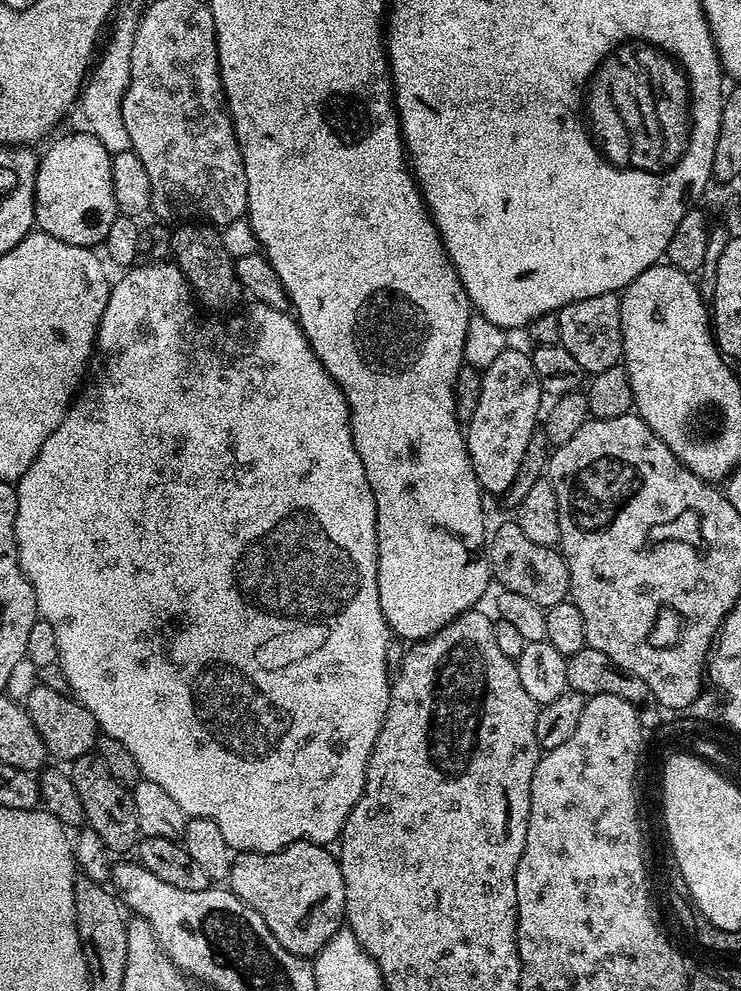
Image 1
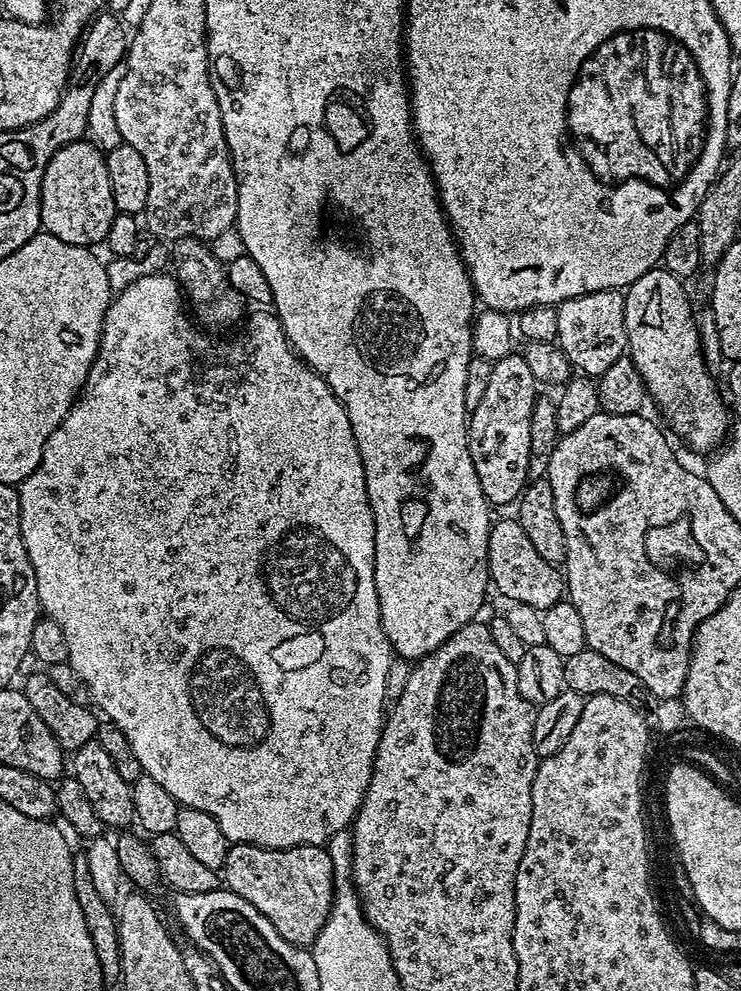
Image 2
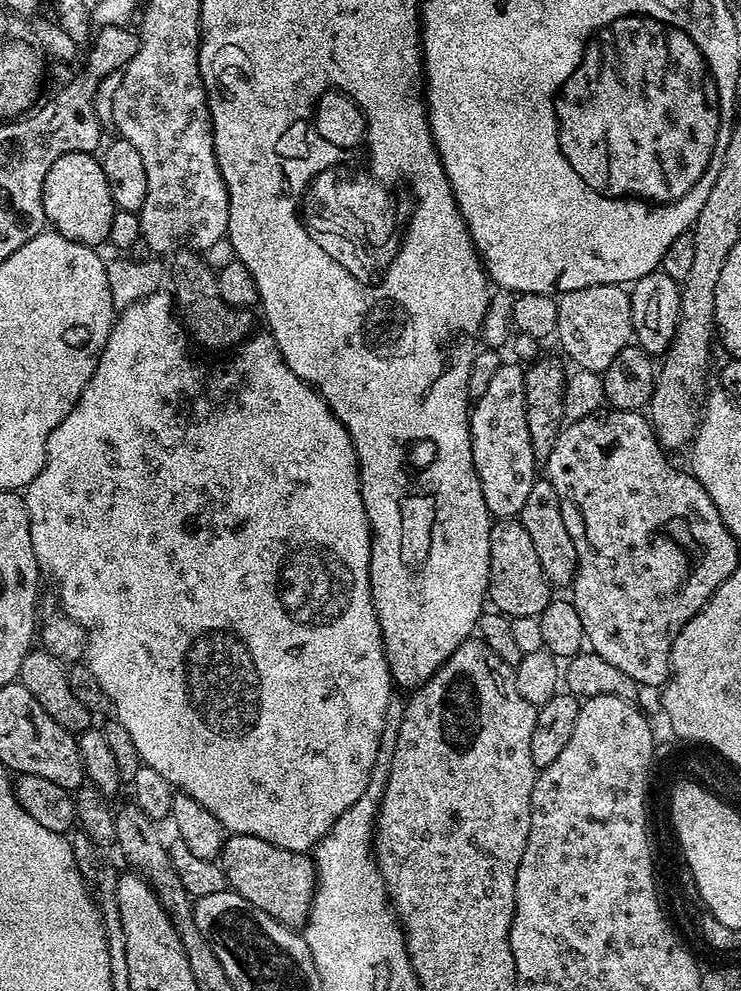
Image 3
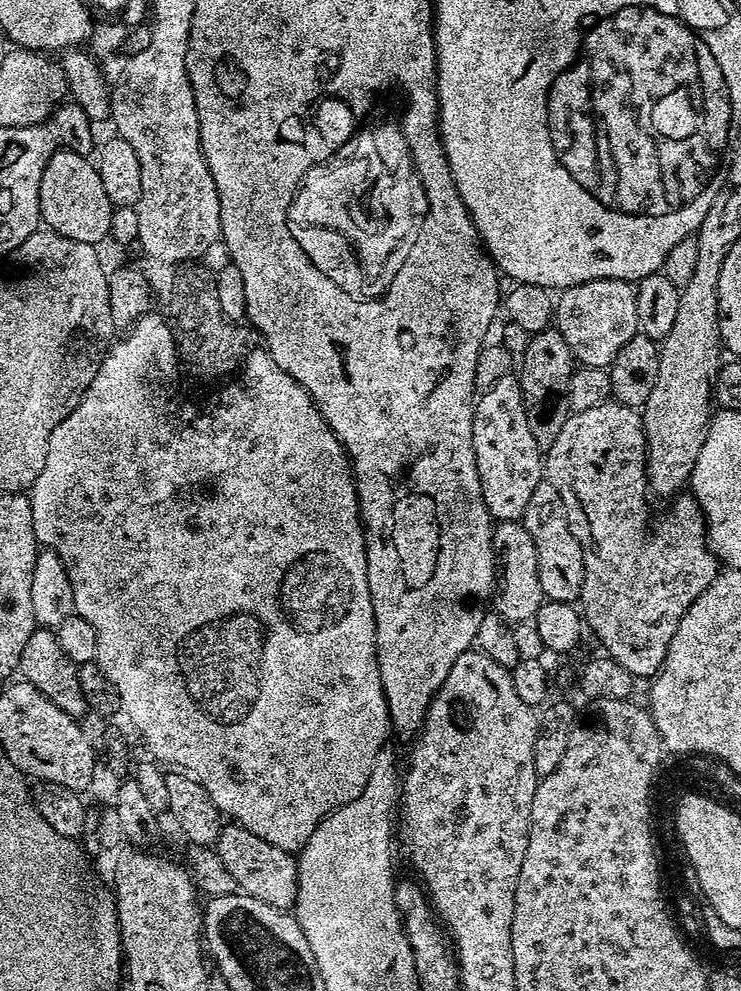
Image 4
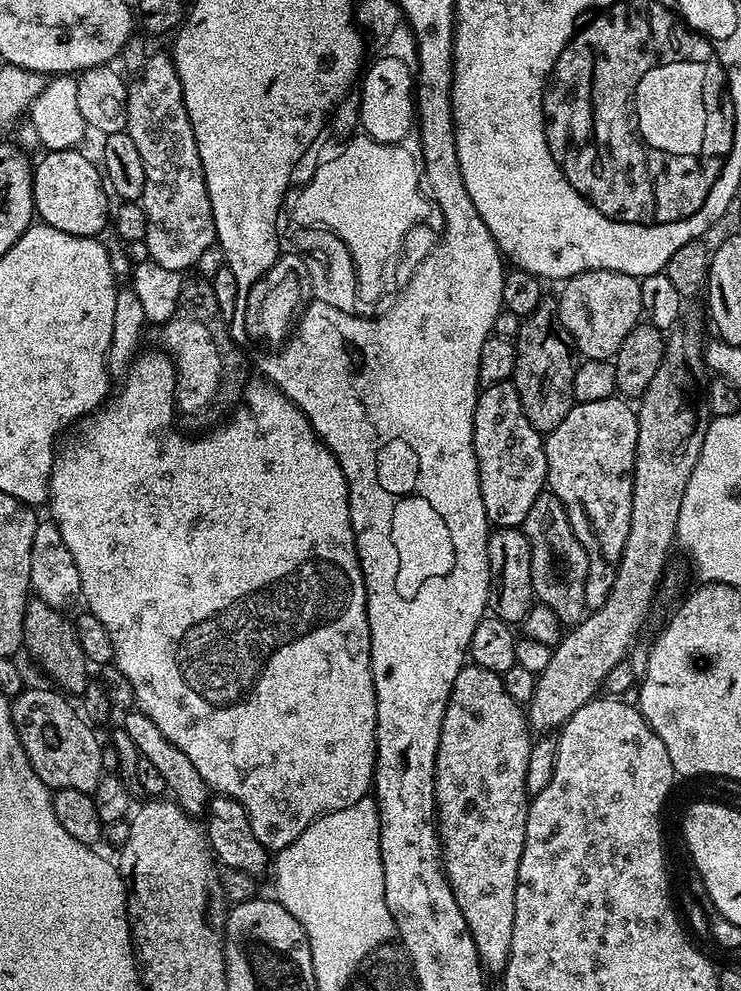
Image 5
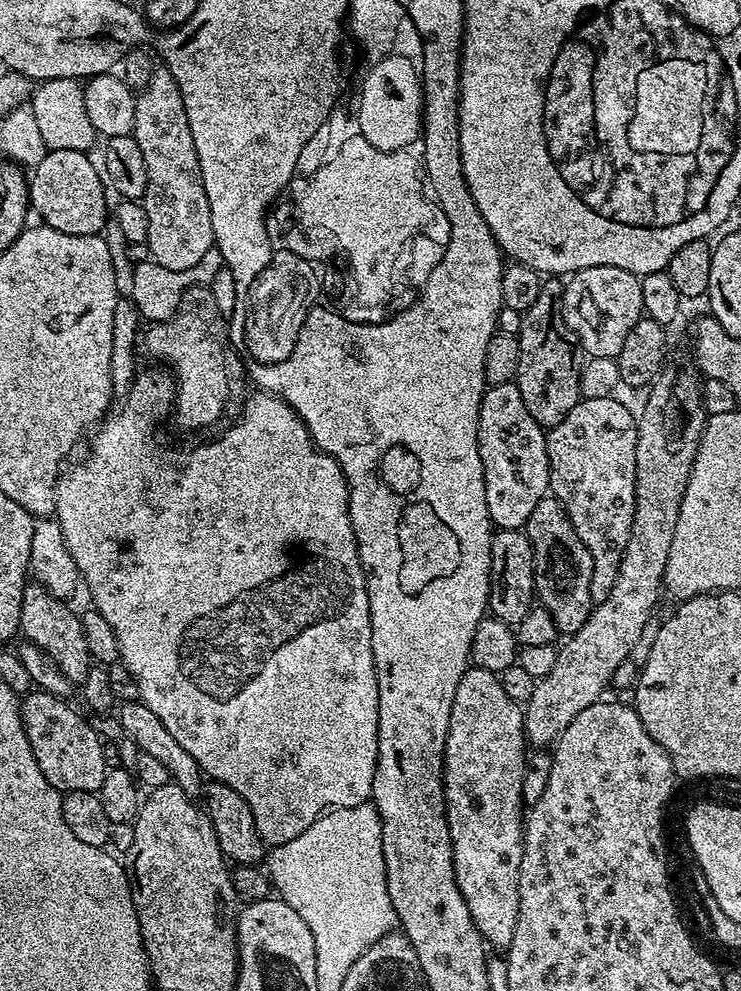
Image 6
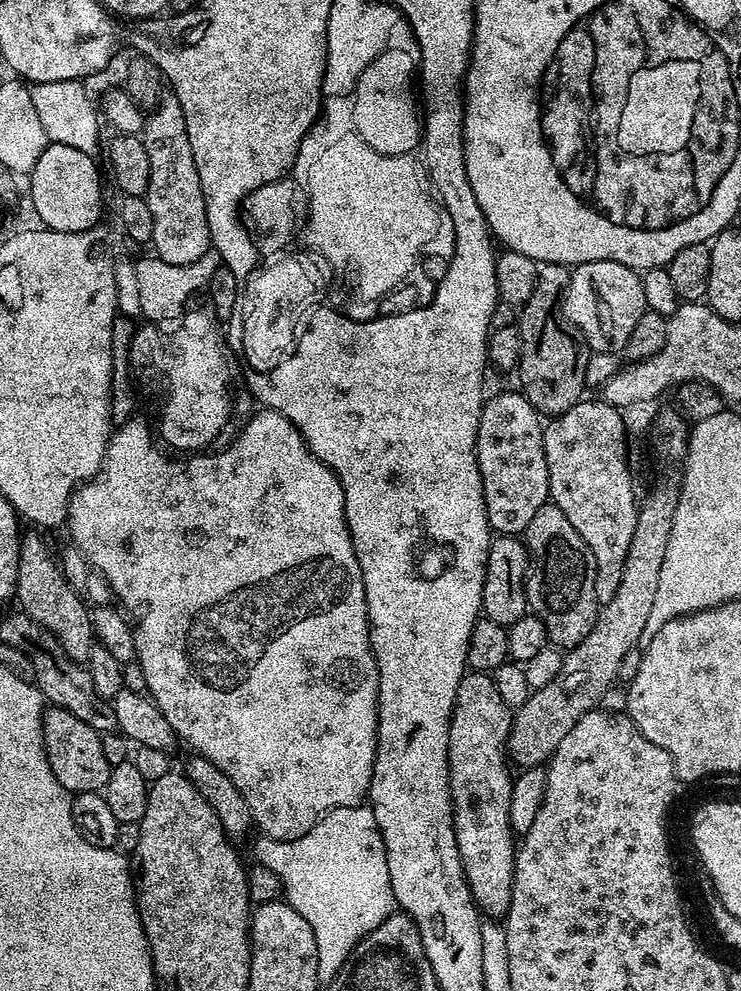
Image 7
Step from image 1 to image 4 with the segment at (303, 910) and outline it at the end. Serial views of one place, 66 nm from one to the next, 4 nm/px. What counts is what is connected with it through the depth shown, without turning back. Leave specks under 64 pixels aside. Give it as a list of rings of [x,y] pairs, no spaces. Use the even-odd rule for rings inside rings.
[[[235,822],[225,823],[221,827],[214,847],[218,858],[222,858],[222,866],[226,866],[227,872],[234,878],[237,889],[243,895],[258,898],[270,906],[285,910],[291,909],[295,905],[298,894],[298,874],[296,873],[297,857],[293,853],[282,850],[278,846],[270,846],[270,842],[262,842],[262,838],[250,834],[250,830],[246,830]]]

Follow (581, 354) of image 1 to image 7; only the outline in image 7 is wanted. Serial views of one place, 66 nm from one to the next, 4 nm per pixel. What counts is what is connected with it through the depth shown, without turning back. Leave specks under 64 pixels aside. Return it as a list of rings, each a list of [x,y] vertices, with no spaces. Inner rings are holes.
[[[613,260],[575,265],[568,277],[562,307],[565,318],[576,327],[593,353],[623,353],[627,339],[634,334],[634,326],[638,326],[638,318],[642,318],[646,310],[641,273]]]

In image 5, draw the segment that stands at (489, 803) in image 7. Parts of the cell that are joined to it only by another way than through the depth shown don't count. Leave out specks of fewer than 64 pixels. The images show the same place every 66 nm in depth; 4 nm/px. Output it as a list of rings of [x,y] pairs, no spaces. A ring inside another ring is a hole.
[[[469,663],[461,667],[458,678],[452,687],[452,693],[448,698],[448,705],[444,710],[444,717],[440,726],[440,741],[436,748],[436,761],[434,767],[434,816],[438,821],[438,845],[442,853],[442,869],[444,879],[448,881],[448,888],[457,902],[457,908],[465,919],[468,933],[472,936],[473,946],[478,950],[479,962],[485,969],[493,968],[496,974],[503,973],[508,964],[510,954],[510,942],[514,934],[514,894],[518,882],[518,866],[524,849],[524,835],[526,834],[526,818],[528,817],[528,805],[530,793],[526,784],[526,762],[530,762],[530,750],[534,736],[530,731],[530,725],[525,709],[510,694],[506,694],[501,673],[491,672],[479,665]]]

